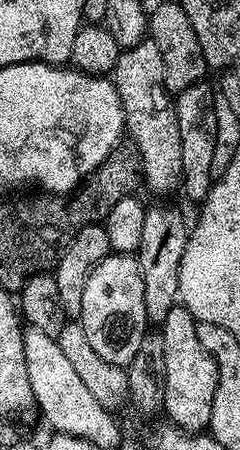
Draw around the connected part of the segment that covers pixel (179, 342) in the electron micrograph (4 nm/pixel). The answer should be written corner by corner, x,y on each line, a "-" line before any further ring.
176,303
167,313
167,318
161,324
163,338
165,339
165,379
163,380
163,408
168,413
170,424
178,425
187,433
202,433
211,424
211,411
213,409
213,395
217,389
217,375
219,365
216,358
205,347
201,347
201,339
195,334
195,316
181,303

